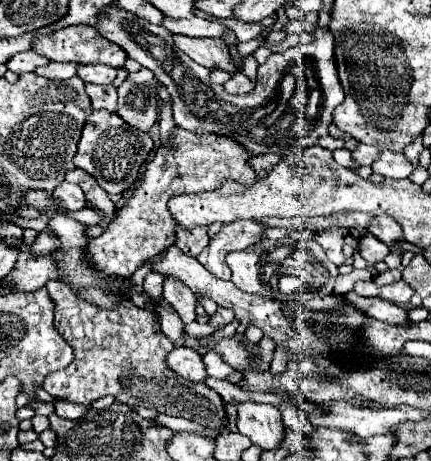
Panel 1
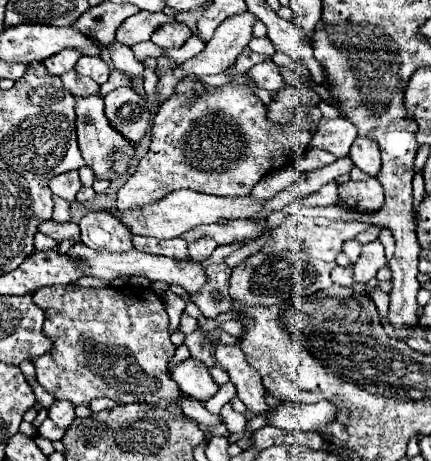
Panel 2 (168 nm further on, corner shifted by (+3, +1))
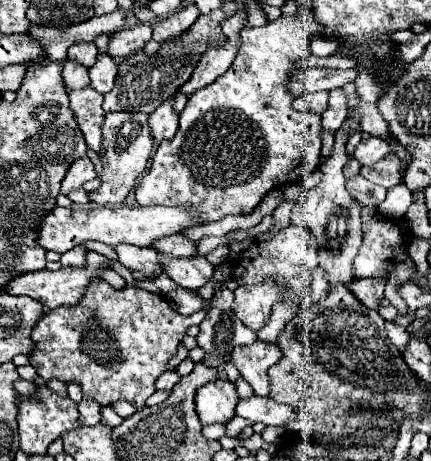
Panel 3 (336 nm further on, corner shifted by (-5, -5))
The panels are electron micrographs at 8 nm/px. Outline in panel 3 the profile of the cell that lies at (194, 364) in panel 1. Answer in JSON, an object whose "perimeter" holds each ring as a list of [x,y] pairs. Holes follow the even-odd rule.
{"perimeter":[[[214,380],[196,392],[196,412],[202,424],[228,422],[234,416],[238,394],[232,382]]]}

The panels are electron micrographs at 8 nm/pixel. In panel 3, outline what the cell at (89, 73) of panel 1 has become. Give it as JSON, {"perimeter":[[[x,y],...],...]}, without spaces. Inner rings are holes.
{"perimeter":[[[98,54],[96,64],[90,68],[90,86],[96,92],[106,94],[108,90],[112,90],[116,74],[118,74],[116,62],[110,56],[106,56],[106,54]]]}

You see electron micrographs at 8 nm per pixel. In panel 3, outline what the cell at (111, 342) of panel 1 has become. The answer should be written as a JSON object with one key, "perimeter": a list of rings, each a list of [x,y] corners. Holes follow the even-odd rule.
{"perimeter":[[[104,280],[92,282],[92,288],[86,292],[82,302],[74,306],[54,308],[34,326],[32,340],[36,342],[36,348],[30,356],[30,364],[46,382],[58,378],[64,384],[80,384],[82,396],[96,400],[100,406],[110,406],[116,400],[126,400],[136,410],[140,410],[146,398],[156,392],[158,376],[170,370],[168,362],[176,356],[178,342],[184,338],[186,330],[192,324],[200,324],[204,320],[204,314],[206,312],[194,312],[190,316],[182,316],[174,312],[174,308],[162,294],[152,294],[132,286],[114,290]]]}

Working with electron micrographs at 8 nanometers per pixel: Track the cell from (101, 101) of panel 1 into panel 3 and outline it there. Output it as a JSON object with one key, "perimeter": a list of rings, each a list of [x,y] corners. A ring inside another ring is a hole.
{"perimeter":[[[64,60],[64,72],[62,72],[62,80],[64,80],[64,86],[68,90],[80,90],[80,88],[88,88],[90,86],[90,78],[88,78],[88,70],[84,66],[80,66],[78,62],[70,62],[70,60]]]}

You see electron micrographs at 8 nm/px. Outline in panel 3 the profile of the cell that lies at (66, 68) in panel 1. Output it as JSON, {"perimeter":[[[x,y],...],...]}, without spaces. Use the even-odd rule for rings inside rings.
{"perimeter":[[[80,42],[80,44],[74,44],[74,46],[68,48],[68,58],[80,62],[86,68],[92,68],[94,66],[96,56],[98,56],[98,48],[96,48],[94,42],[90,42],[90,44]]]}

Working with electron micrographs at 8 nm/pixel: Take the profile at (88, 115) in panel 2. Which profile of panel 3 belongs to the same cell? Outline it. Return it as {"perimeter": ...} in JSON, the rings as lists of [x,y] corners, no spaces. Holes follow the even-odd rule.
{"perimeter":[[[92,88],[82,90],[68,90],[70,108],[74,110],[76,122],[86,138],[86,144],[100,154],[102,146],[102,124],[104,124],[104,108],[102,108],[102,94]]]}

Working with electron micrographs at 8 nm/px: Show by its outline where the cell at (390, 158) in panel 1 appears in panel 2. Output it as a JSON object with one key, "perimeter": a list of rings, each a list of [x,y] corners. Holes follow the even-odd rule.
{"perimeter":[[[358,136],[354,140],[354,144],[350,146],[348,156],[352,158],[354,166],[358,166],[362,172],[366,172],[370,176],[378,176],[378,172],[380,172],[380,148],[372,138]]]}

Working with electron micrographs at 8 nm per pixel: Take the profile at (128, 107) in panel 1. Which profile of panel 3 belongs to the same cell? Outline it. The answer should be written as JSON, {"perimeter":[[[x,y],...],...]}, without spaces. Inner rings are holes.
{"perimeter":[[[108,112],[102,126],[102,164],[104,172],[100,174],[102,186],[96,192],[90,192],[90,200],[96,204],[120,204],[130,188],[136,184],[136,178],[144,172],[146,162],[152,152],[152,136],[148,134],[148,116],[144,112]]]}

